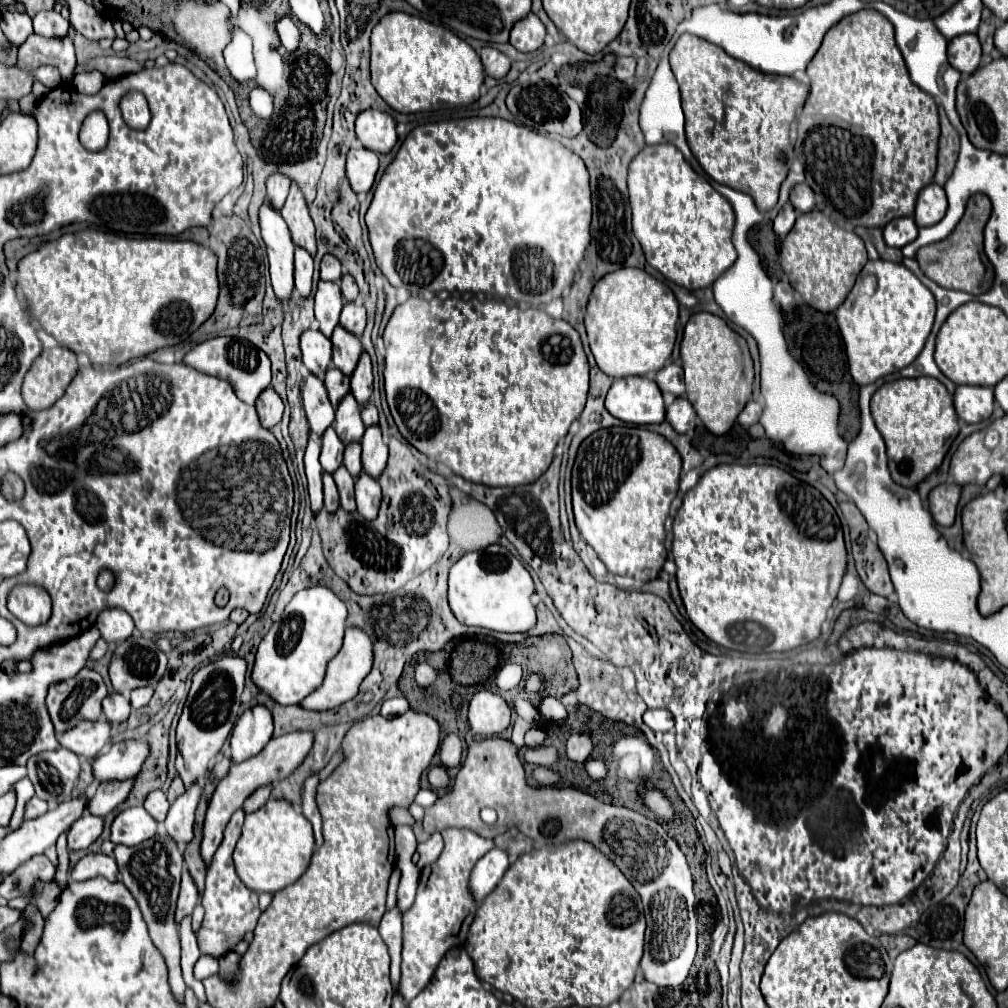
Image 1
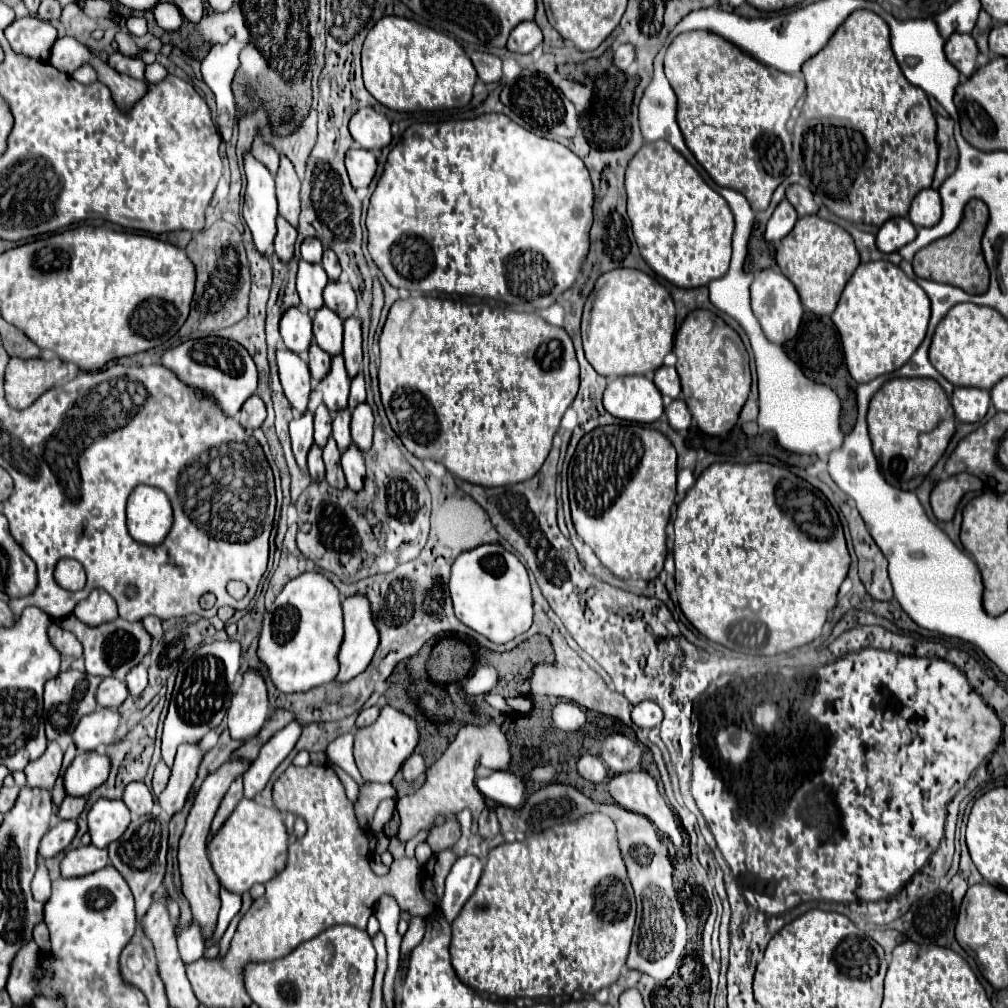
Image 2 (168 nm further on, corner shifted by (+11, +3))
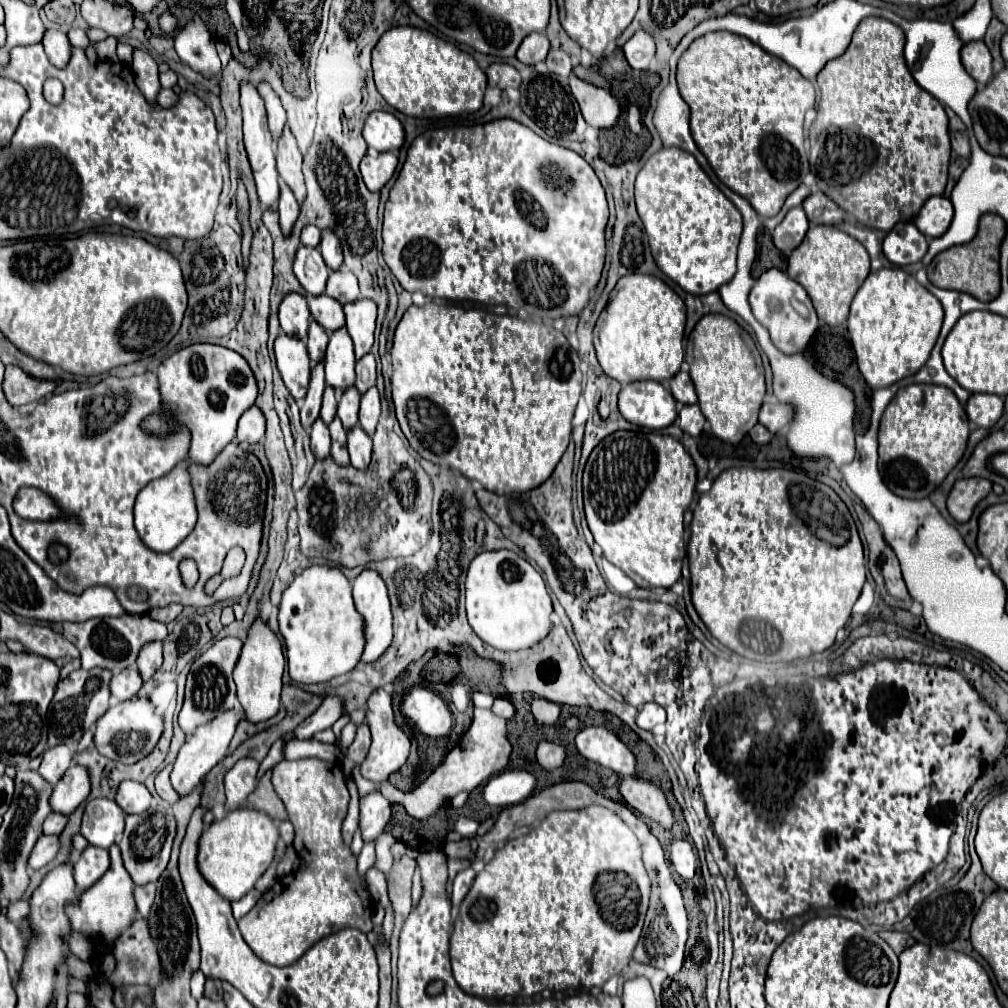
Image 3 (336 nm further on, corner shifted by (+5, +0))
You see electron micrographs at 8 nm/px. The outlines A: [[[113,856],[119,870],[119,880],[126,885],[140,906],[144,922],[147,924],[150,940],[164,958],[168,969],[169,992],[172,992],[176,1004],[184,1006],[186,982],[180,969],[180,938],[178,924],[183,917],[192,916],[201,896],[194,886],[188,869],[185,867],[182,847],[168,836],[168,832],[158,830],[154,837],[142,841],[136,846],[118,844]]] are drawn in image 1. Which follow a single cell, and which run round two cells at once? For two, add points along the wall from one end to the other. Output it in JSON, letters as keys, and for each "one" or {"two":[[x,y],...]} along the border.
{"A":{"two":[[184,866],[180,874],[173,917],[173,921],[177,925]]}}

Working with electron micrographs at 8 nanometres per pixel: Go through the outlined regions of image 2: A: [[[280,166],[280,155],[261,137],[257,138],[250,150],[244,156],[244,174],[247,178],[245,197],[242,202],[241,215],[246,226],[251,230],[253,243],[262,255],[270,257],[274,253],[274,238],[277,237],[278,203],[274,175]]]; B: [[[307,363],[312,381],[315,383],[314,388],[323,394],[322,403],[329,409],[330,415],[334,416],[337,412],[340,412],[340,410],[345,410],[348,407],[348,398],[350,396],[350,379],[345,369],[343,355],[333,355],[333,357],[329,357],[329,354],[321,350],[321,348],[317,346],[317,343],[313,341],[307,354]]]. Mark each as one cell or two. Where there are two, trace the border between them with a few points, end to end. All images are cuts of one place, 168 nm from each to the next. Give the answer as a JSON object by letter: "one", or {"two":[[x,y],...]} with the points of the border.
{"A":{"two":[[250,153],[262,164],[273,175]]},"B":{"two":[[331,357],[329,371],[315,383]]}}

